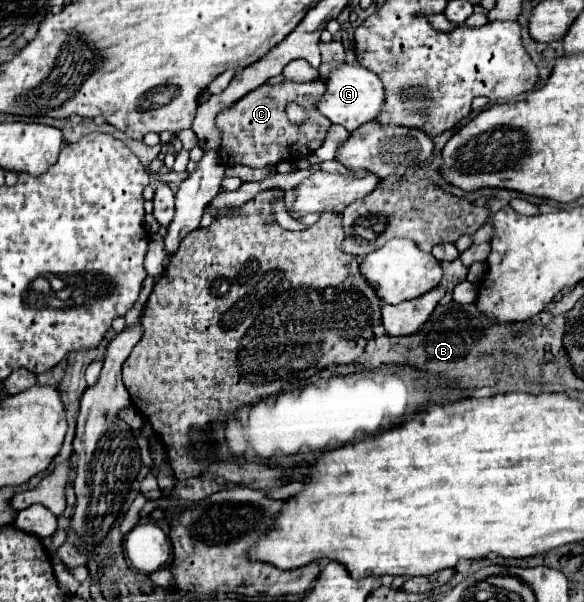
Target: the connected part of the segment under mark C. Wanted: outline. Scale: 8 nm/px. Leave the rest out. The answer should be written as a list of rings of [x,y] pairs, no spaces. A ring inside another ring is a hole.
[[[315,80],[315,82],[281,82],[275,86],[263,84],[237,100],[235,104],[223,108],[217,116],[217,128],[221,130],[221,146],[219,146],[219,158],[223,166],[235,166],[235,164],[245,164],[249,168],[265,168],[265,166],[275,166],[279,160],[295,160],[309,156],[313,150],[303,148],[301,142],[309,134],[325,134],[329,128],[329,120],[319,112],[317,104],[321,102],[325,94],[325,82]],[[289,102],[299,102],[305,104],[309,118],[303,126],[295,126],[287,120],[285,116],[285,106]]]

